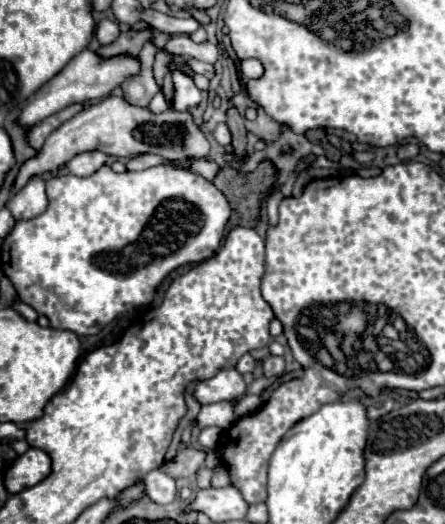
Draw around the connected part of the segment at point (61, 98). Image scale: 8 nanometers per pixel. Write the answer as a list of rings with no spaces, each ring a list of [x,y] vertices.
[[[86,49],[78,57],[74,57],[56,77],[52,77],[32,97],[26,99],[26,103],[22,105],[20,115],[18,115],[18,125],[30,127],[30,125],[36,125],[42,119],[66,109],[68,105],[90,103],[94,99],[108,97],[114,87],[118,87],[126,77],[136,75],[138,71],[140,71],[140,63],[138,63],[136,57],[118,55],[118,57],[112,57],[112,59],[104,59],[104,57],[98,57],[96,53]]]

